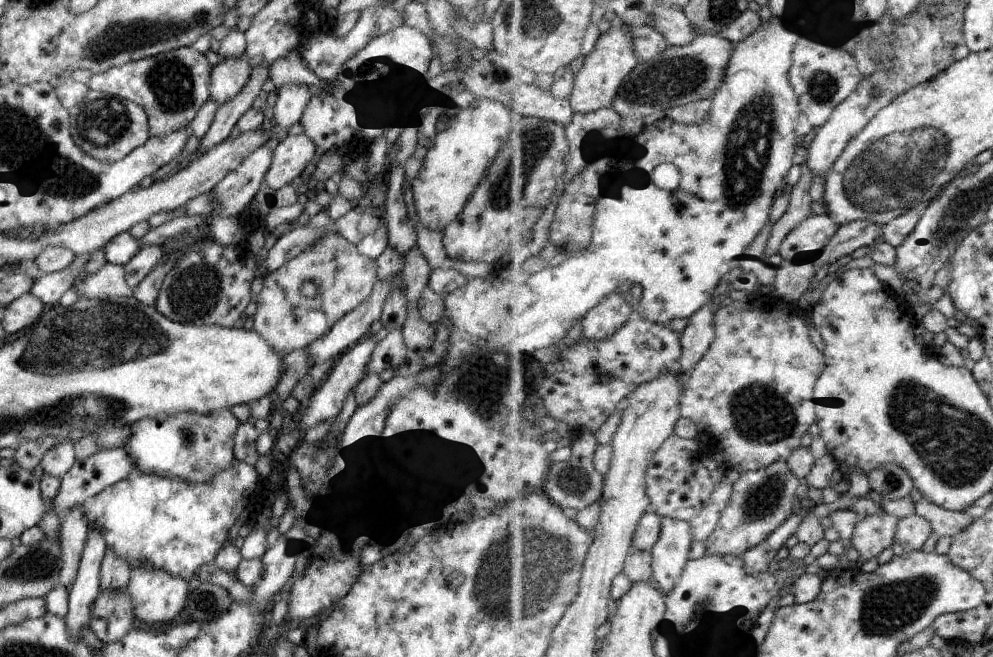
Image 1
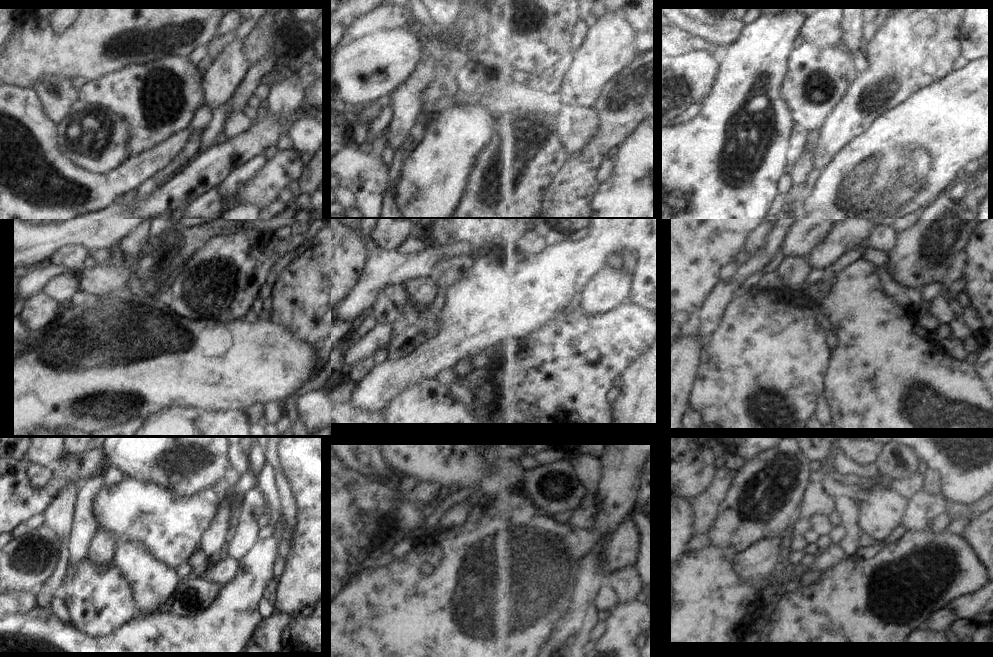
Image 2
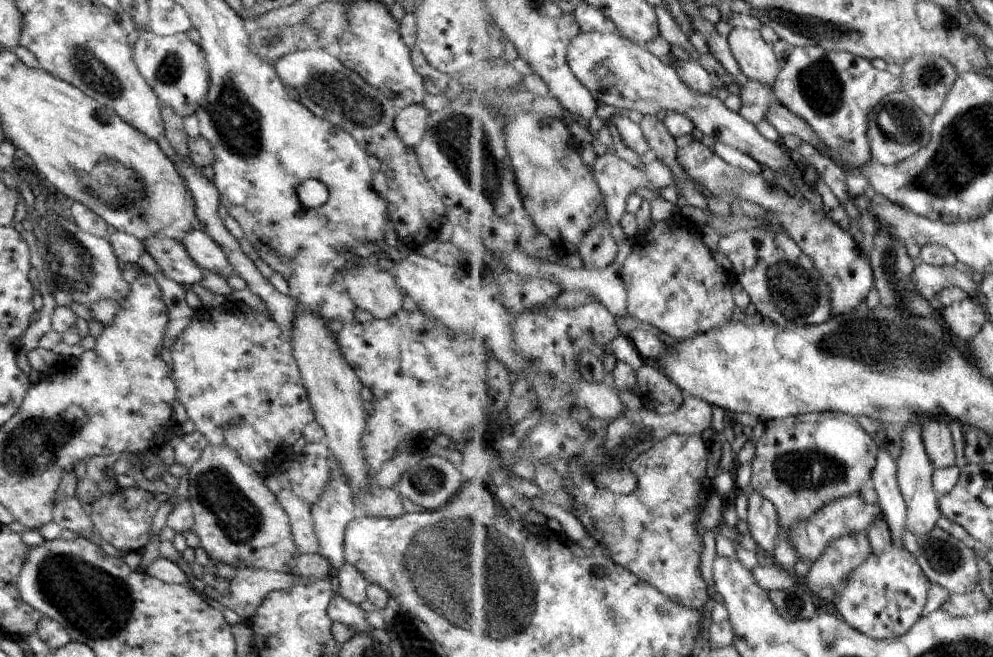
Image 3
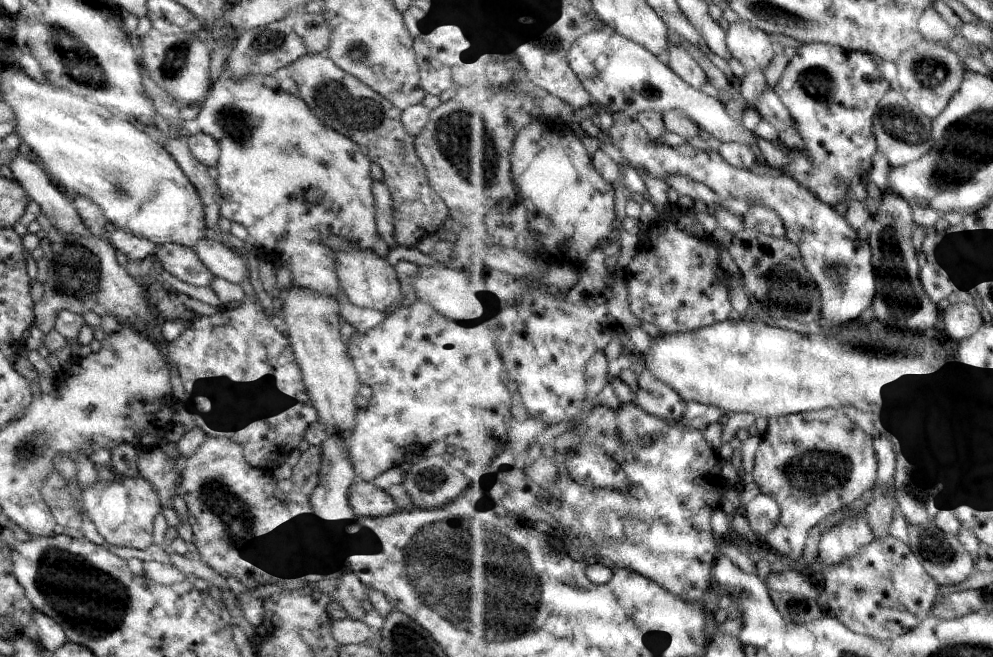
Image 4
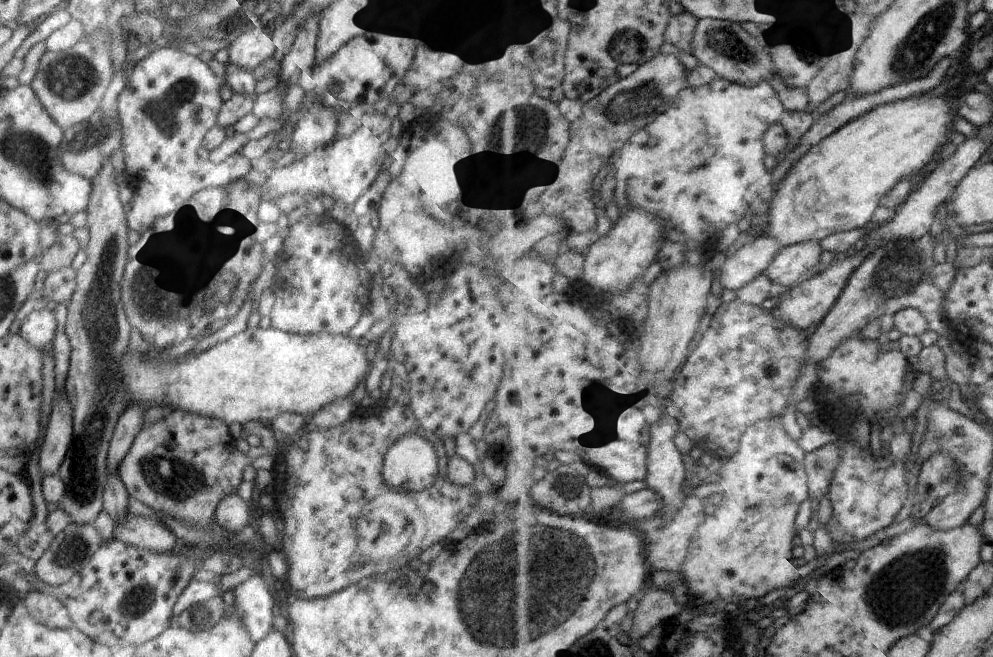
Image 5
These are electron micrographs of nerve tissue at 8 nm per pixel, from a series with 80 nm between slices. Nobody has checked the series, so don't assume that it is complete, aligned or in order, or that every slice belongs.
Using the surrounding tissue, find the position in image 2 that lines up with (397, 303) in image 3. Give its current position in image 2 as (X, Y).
(588, 288)

